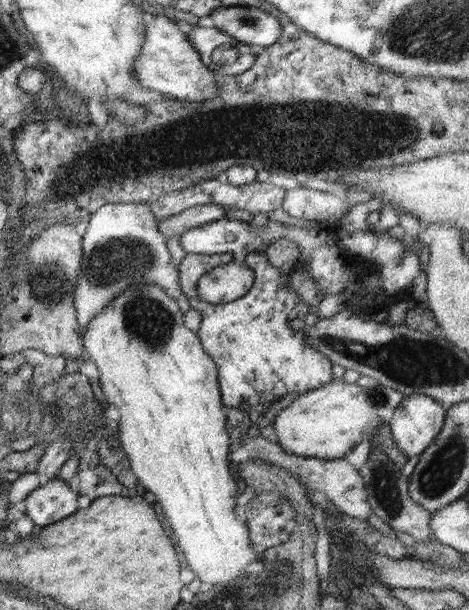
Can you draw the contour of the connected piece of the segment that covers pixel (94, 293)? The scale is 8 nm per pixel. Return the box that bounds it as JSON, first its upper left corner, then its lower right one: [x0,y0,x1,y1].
[73,203,182,337]

